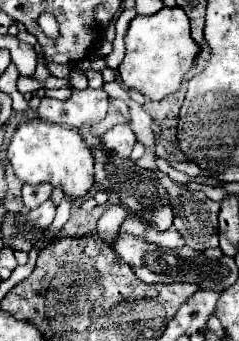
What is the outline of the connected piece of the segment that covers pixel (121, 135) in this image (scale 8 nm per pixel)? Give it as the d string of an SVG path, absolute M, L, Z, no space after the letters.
M115 126L113 130L107 130L103 138L99 138L99 148L103 152L117 154L121 158L129 158L135 142L137 138L129 126Z

